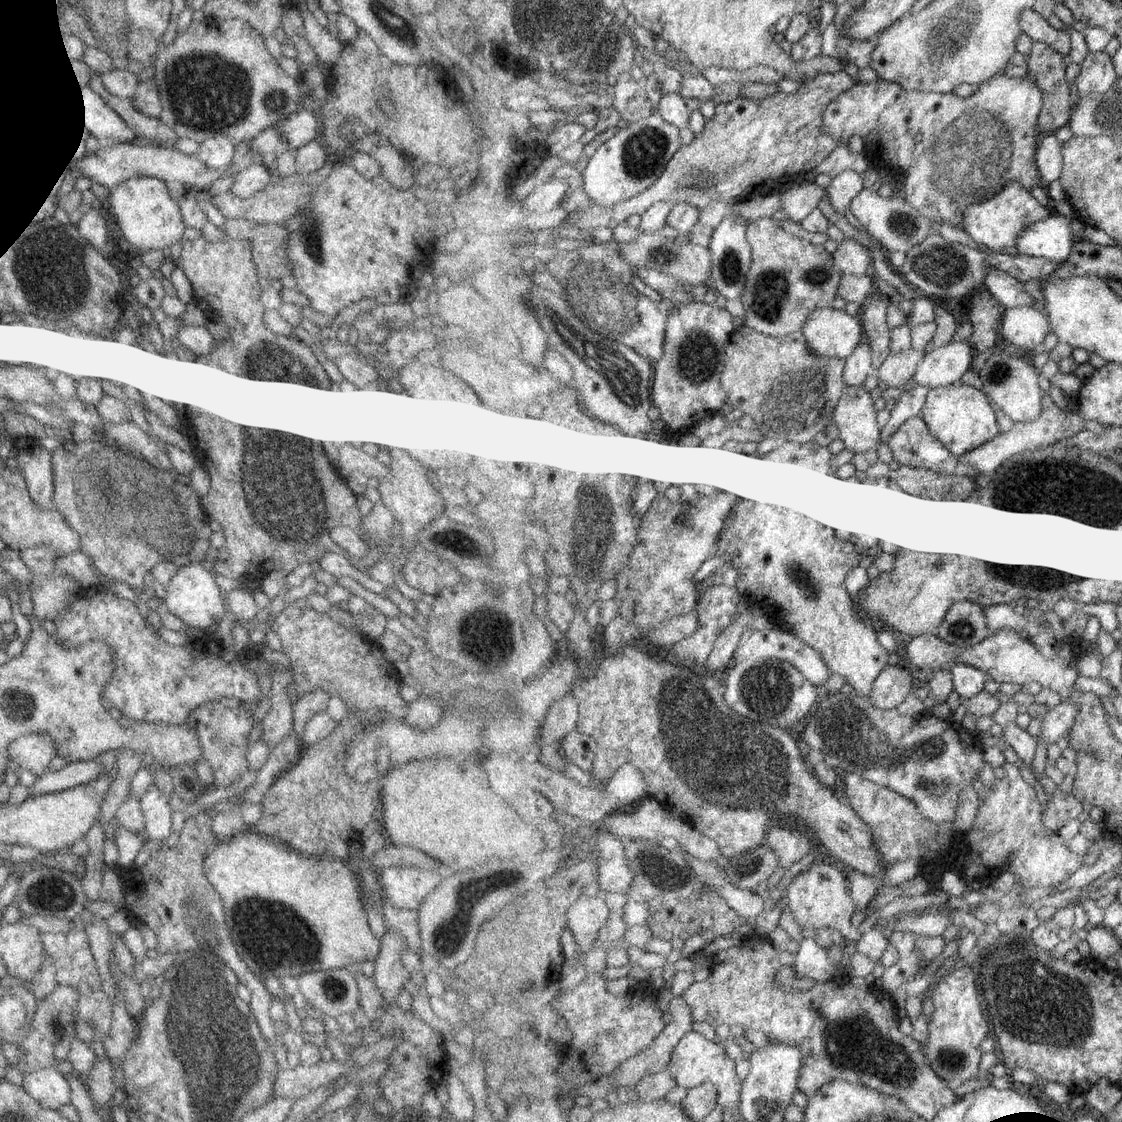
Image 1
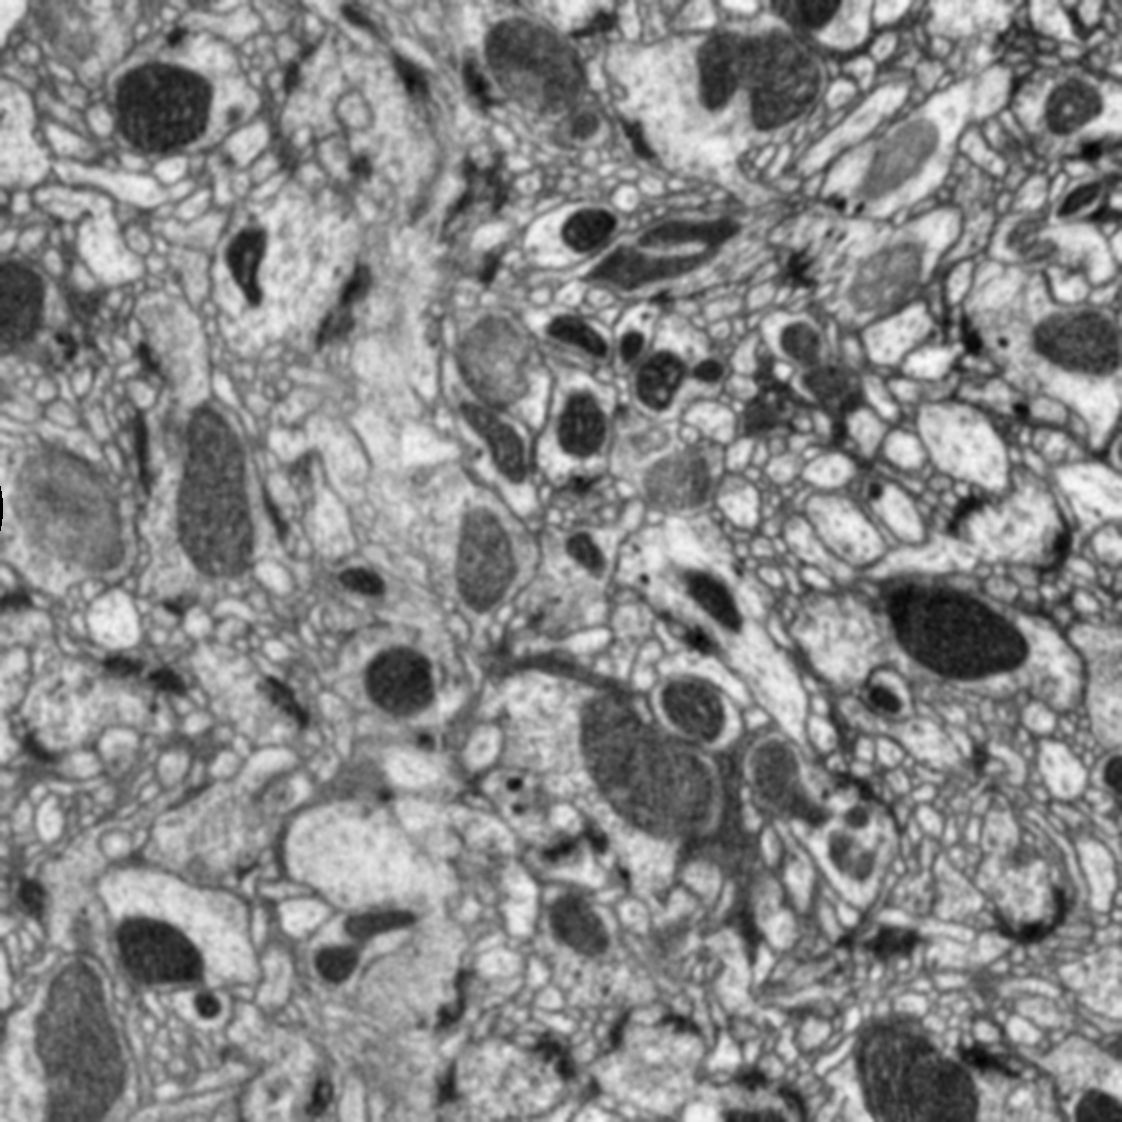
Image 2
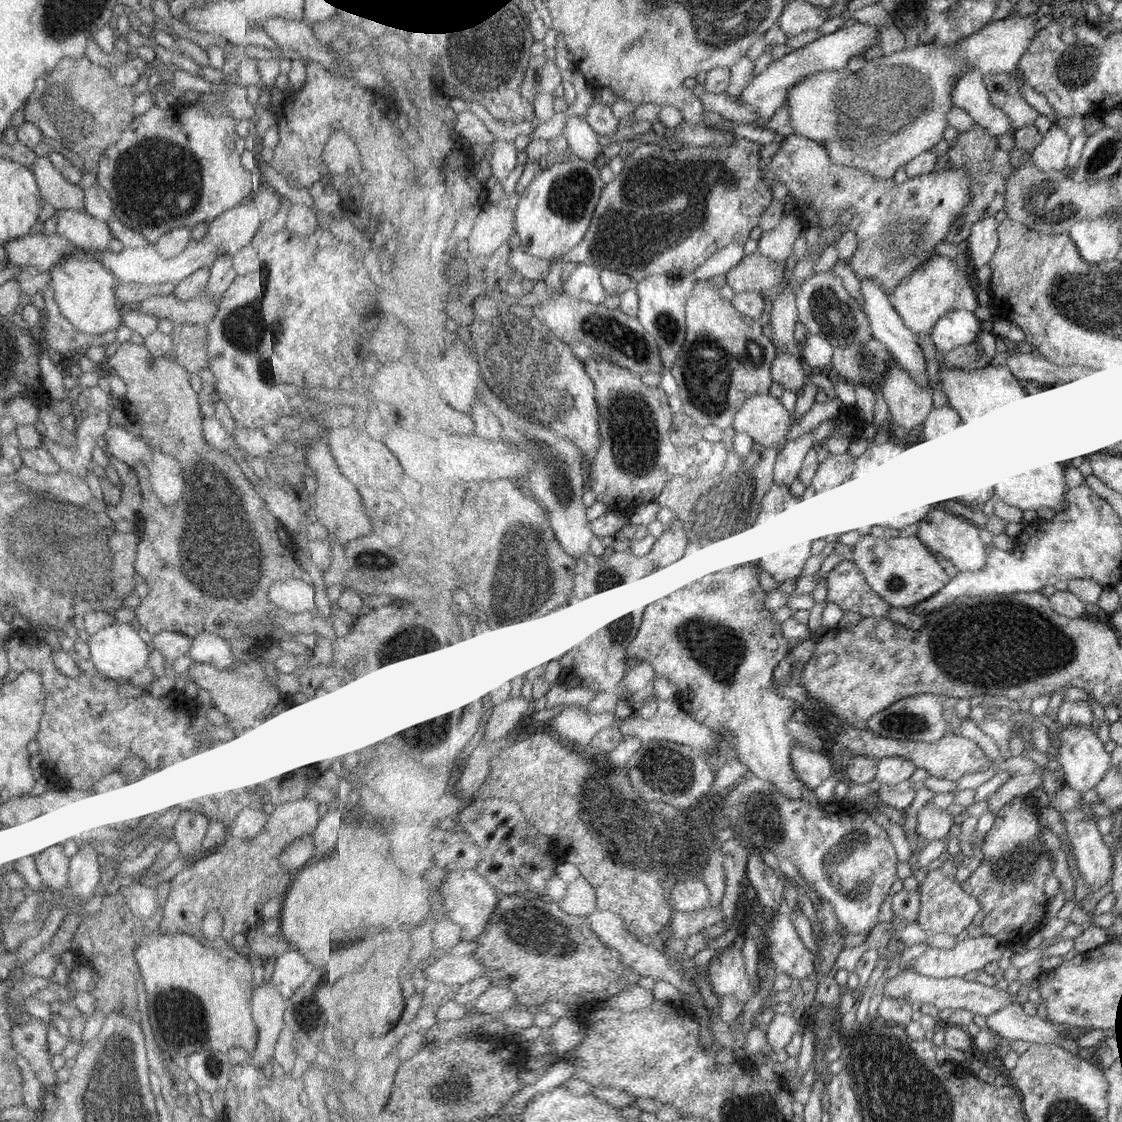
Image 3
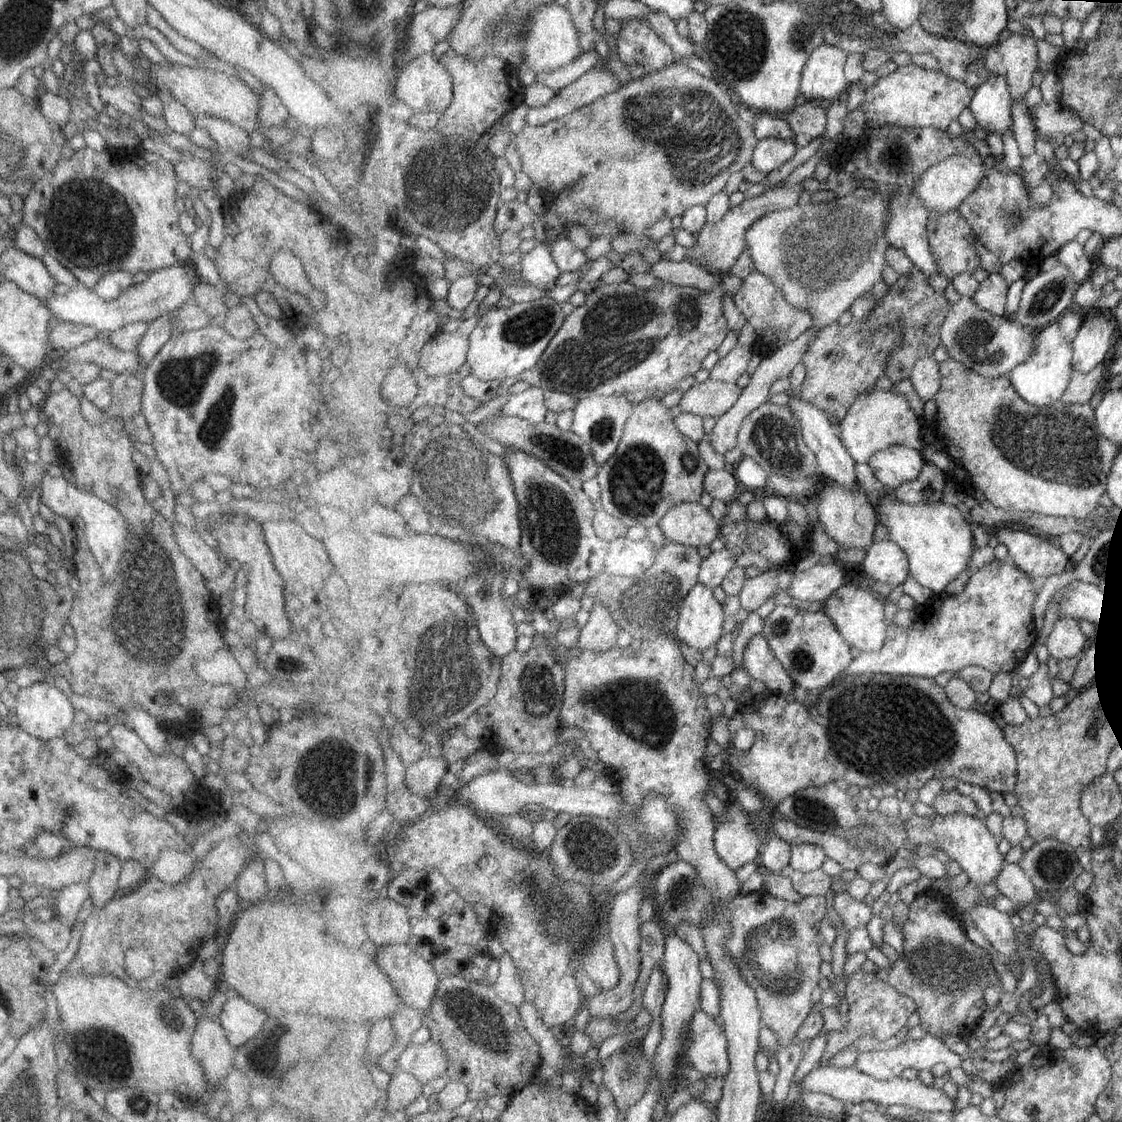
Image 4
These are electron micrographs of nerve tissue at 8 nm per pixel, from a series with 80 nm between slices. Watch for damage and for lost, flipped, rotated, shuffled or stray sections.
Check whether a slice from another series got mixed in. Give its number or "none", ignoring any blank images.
none

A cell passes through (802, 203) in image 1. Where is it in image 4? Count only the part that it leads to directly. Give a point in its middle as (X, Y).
(713, 399)

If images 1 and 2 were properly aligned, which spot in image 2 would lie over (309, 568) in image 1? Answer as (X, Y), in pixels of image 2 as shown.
(228, 600)

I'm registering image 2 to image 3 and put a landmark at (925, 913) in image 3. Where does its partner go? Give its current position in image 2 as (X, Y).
(935, 904)

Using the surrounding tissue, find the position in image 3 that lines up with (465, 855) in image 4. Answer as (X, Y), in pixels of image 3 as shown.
(541, 784)

